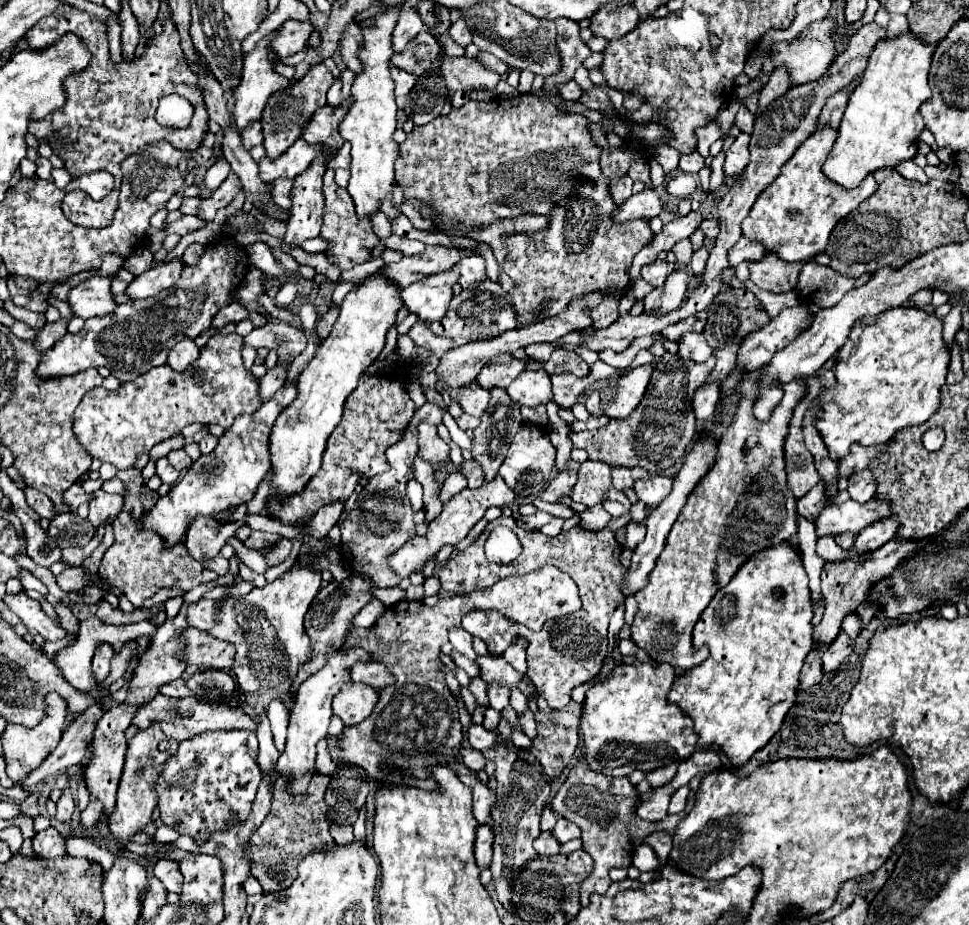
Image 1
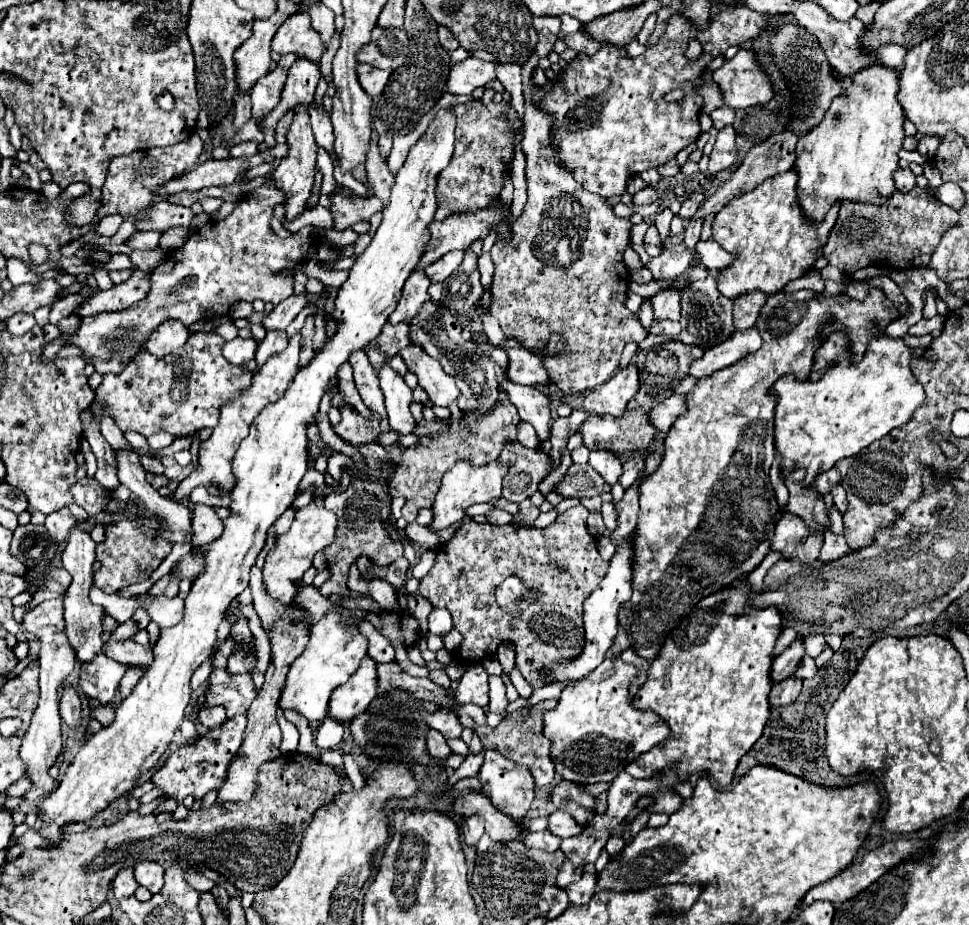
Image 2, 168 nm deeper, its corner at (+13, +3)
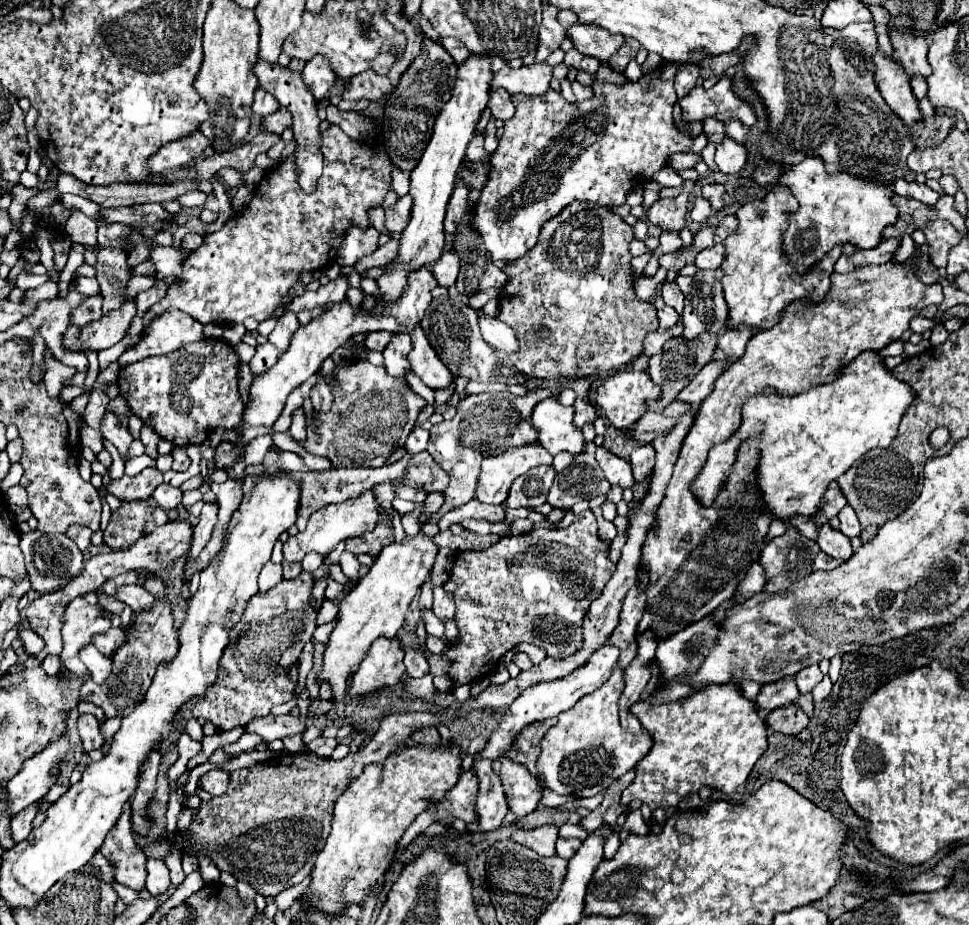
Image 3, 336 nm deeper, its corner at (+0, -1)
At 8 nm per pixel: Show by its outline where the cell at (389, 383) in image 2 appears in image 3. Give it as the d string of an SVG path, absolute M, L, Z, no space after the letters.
M399 332L391 336L391 342L383 350L385 356L385 368L389 374L397 378L405 378L405 372L411 368L407 354L411 350L411 336L407 332Z

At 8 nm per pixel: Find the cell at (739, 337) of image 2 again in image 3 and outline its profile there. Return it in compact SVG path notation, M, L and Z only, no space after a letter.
M709 362L709 364L675 396L675 402L695 402L695 404L701 404L701 400L711 394L713 384L715 384L715 378L717 378L721 372L723 372L721 366L713 366L713 362Z

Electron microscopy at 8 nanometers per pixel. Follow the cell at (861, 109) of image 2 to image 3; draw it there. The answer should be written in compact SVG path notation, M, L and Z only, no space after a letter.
M805 158L797 166L785 170L783 176L777 180L777 184L789 188L795 200L799 202L799 208L793 214L789 214L789 228L781 236L781 250L787 256L789 264L797 270L797 274L811 270L837 244L841 246L853 244L855 248L861 250L879 246L883 240L883 230L897 222L897 208L891 204L893 196L891 186L873 186L873 182L859 180L851 174L825 174L821 158Z

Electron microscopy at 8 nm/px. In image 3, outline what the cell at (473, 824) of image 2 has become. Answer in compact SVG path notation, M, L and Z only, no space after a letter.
M475 754L475 766L481 778L479 794L477 794L477 814L479 814L479 830L489 832L501 826L505 814L509 812L505 792L501 788L501 780L491 768L491 762L485 762L481 754Z

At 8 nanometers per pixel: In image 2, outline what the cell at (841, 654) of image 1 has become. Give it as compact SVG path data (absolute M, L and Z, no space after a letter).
M804 656L802 658L802 662L800 662L800 666L798 666L798 670L796 670L796 676L798 678L810 678L810 676L814 676L818 672L818 668L816 668L816 662L814 662L814 658L810 658L810 656Z

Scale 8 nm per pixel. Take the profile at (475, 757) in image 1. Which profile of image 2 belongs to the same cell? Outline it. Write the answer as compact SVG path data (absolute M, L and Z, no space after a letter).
M428 730L428 734L426 734L426 746L428 746L428 752L434 758L442 760L442 762L446 762L450 758L450 754L452 754L446 738L438 730Z

